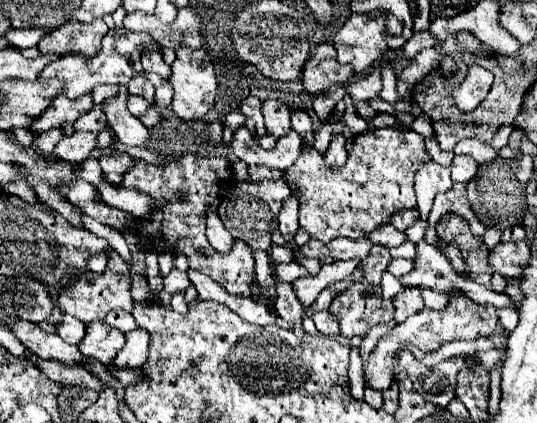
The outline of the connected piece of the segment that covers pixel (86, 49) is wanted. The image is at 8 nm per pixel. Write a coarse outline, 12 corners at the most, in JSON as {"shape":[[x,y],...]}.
{"shape":[[104,20],[66,24],[42,38],[42,54],[94,56]]}

